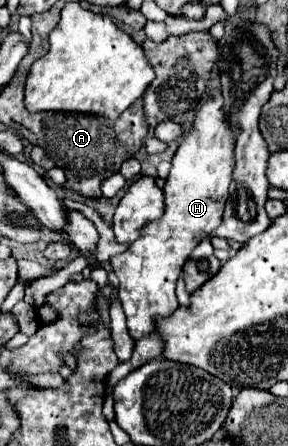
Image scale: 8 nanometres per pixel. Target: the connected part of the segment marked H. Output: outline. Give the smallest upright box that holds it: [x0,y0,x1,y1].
[109,93,235,341]

